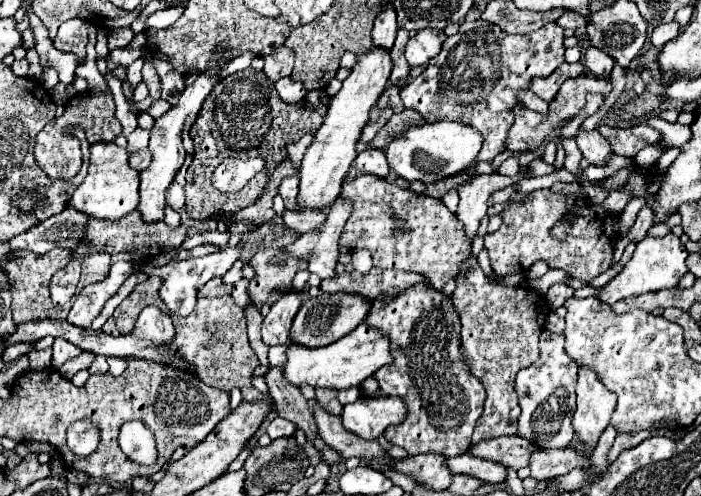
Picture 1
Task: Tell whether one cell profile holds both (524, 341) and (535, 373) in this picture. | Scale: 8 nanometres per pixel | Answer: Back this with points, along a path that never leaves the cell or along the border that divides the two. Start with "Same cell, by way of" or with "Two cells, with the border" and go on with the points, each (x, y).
Two cells, with the border (518, 435), (517, 423), (521, 414), (521, 408), (515, 391), (516, 376), (520, 370), (527, 368), (540, 357), (539, 339), (545, 329)

